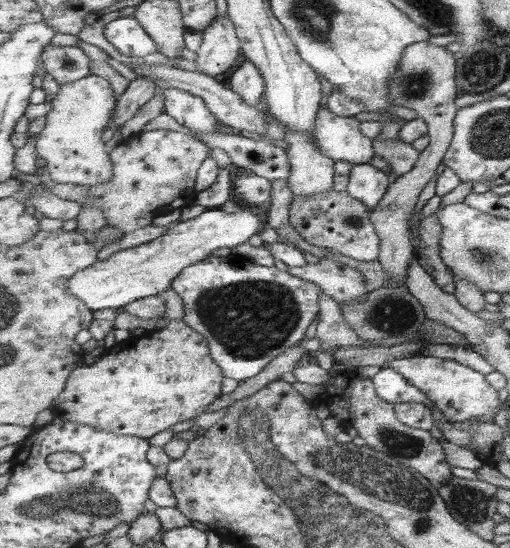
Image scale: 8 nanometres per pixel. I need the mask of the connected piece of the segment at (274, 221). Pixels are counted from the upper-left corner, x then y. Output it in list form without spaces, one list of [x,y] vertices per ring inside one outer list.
[[[272,179],[272,207],[266,222],[273,229],[290,224],[291,203],[297,195],[287,179]]]

